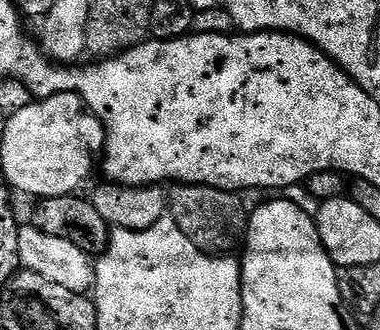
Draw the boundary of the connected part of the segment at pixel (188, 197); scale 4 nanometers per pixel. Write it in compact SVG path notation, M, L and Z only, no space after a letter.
M178 183L169 190L168 213L200 251L211 255L230 255L237 245L239 248L243 244L246 235L248 208L238 197L241 196L229 189Z

